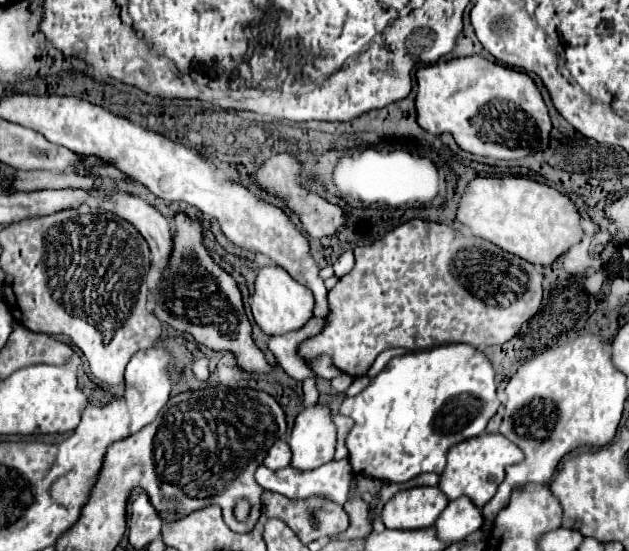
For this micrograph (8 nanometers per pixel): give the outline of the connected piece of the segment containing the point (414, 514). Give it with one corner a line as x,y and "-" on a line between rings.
415,487
399,491
383,507
387,529
425,529
435,523
449,499
439,487

